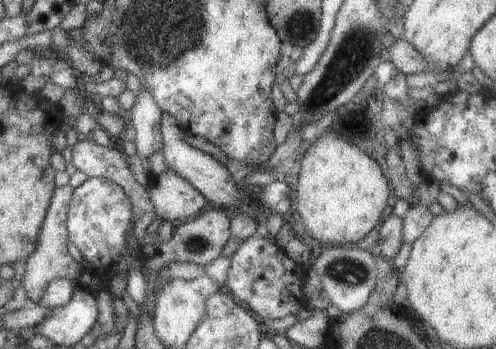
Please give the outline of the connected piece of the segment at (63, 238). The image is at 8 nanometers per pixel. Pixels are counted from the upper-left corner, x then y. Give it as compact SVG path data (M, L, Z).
M70 185L57 187L53 195L45 222L41 227L39 242L33 254L26 260L25 274L22 284L27 292L28 304L37 304L45 294L47 287L55 280L66 278L77 280L84 272L81 265L71 257L67 250L68 230L66 222L68 219L68 210L72 201L74 189Z

